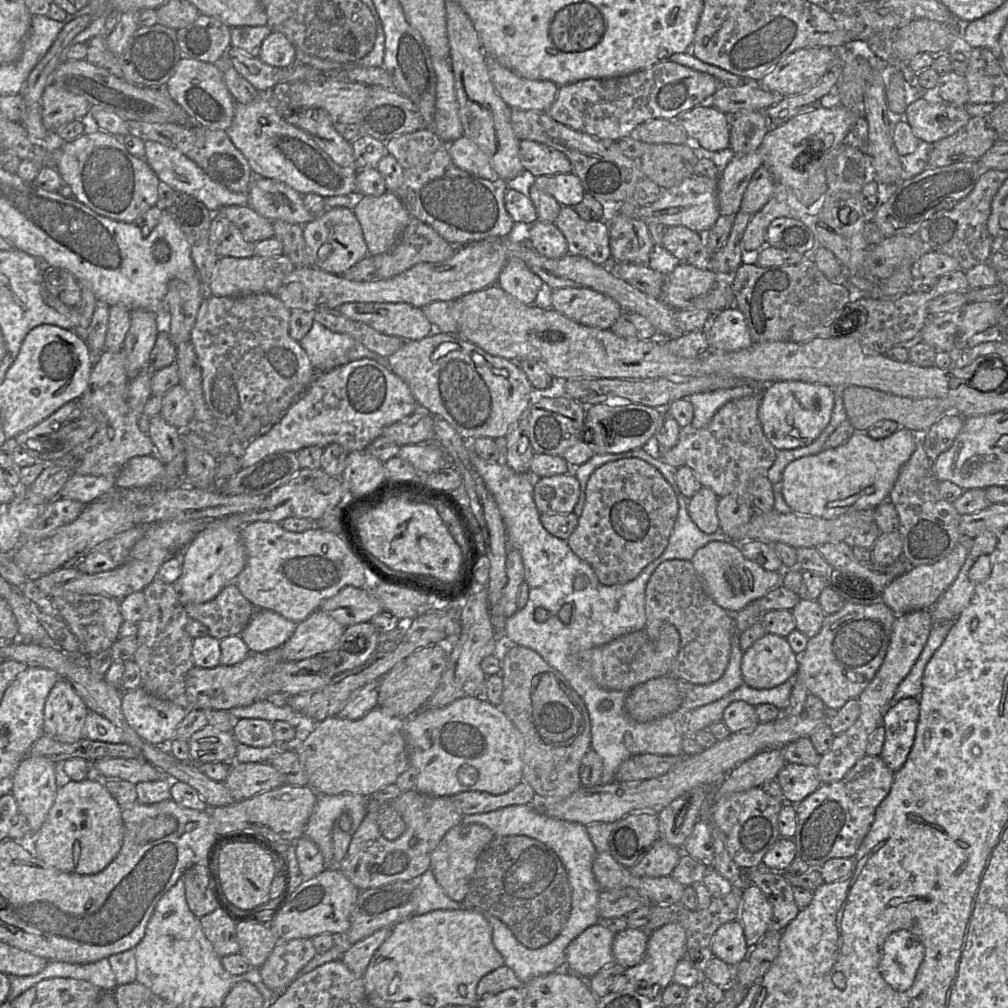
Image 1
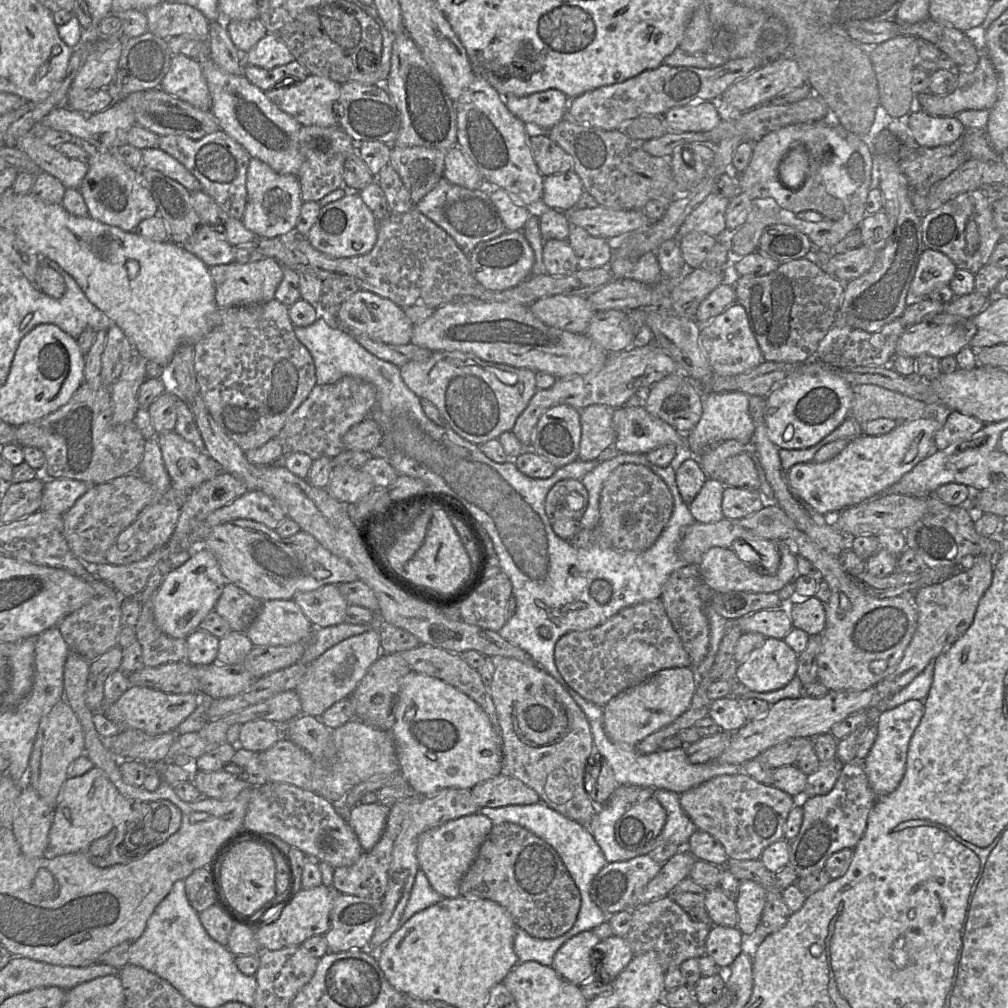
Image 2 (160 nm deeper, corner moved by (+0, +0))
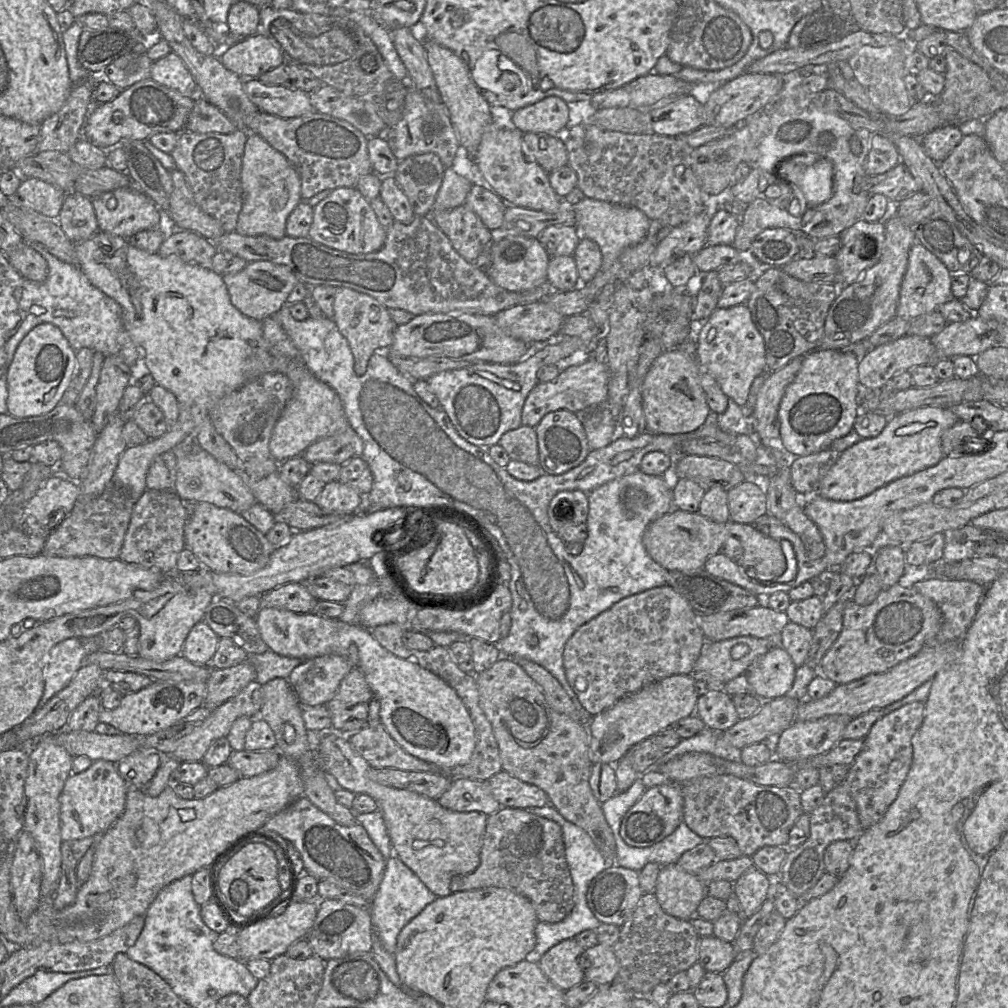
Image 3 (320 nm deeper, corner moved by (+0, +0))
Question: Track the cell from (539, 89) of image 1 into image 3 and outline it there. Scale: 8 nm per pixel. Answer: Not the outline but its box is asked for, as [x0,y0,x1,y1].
[512,96,569,136]

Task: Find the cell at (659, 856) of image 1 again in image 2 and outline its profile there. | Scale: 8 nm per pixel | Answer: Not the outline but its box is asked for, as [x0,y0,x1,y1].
[590,854,662,917]

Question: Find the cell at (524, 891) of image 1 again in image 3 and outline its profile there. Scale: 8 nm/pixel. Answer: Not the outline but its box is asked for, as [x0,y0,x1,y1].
[450,807,575,923]

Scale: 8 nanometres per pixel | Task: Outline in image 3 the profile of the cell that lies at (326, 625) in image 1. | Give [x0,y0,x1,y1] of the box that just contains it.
[201,660,256,710]

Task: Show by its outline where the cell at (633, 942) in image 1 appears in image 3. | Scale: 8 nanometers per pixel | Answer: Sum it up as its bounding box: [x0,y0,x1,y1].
[581,943,619,987]

